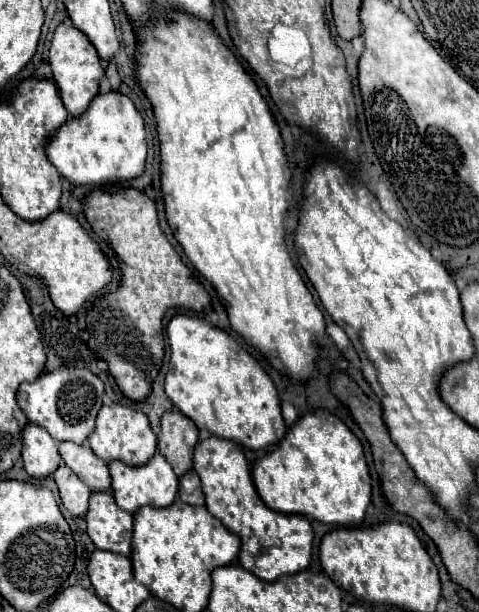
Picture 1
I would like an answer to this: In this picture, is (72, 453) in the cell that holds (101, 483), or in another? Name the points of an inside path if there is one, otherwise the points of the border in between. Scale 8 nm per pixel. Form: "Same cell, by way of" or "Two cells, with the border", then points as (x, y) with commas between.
Same cell, by way of (98, 483), (72, 464)

